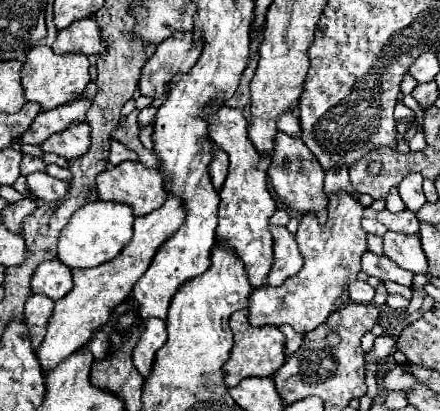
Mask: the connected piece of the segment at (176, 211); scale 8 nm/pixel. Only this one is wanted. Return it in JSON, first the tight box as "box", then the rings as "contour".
{"box":[37,190,185,370],"contour":[[[165,190],[165,192],[167,192],[167,200],[161,208],[147,214],[145,220],[135,220],[133,238],[117,258],[113,258],[97,268],[73,270],[73,288],[67,296],[63,296],[59,302],[55,302],[55,310],[53,310],[51,322],[49,322],[47,336],[41,344],[41,348],[37,350],[37,358],[39,358],[43,370],[55,368],[65,356],[73,354],[75,350],[83,348],[85,344],[89,344],[93,340],[95,332],[101,330],[111,320],[111,312],[115,310],[115,306],[119,306],[119,302],[127,300],[127,296],[133,290],[133,284],[141,278],[143,272],[147,272],[157,250],[181,228],[181,224],[185,222],[185,206],[183,206],[181,198],[177,198],[169,190]]]}

